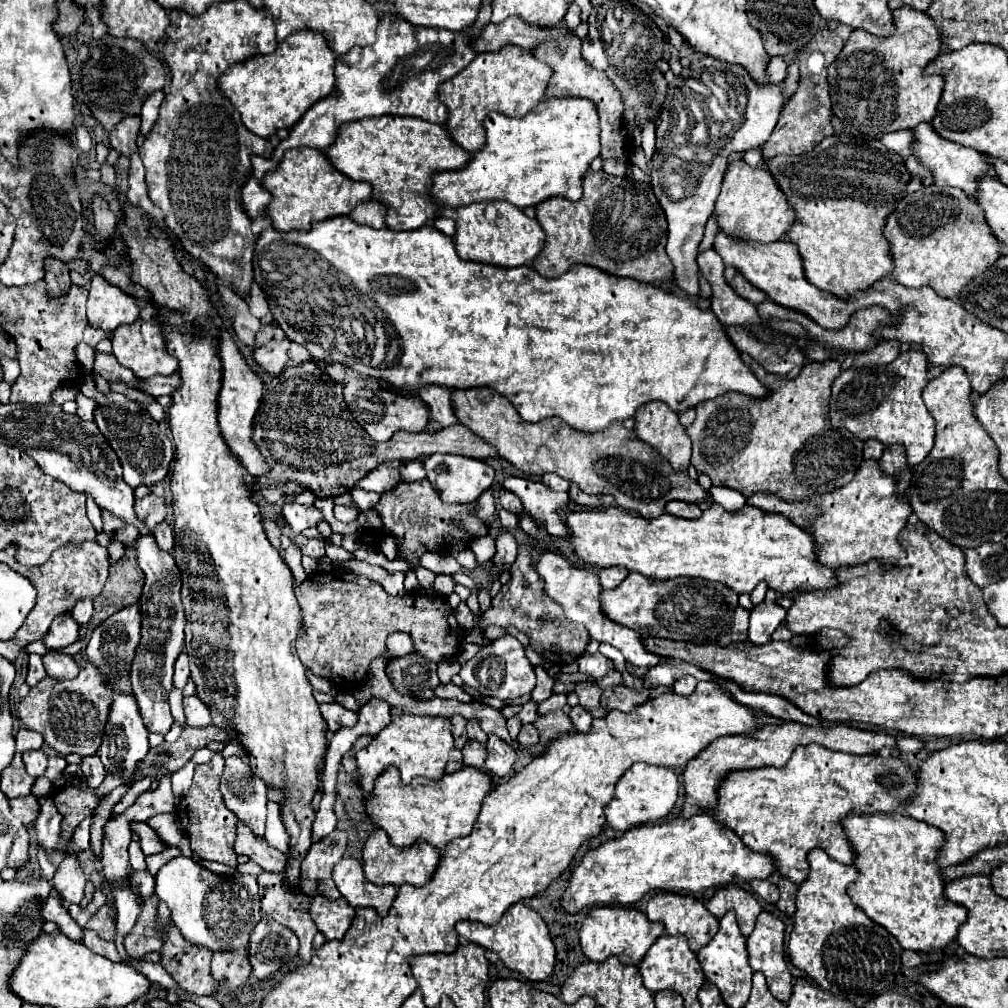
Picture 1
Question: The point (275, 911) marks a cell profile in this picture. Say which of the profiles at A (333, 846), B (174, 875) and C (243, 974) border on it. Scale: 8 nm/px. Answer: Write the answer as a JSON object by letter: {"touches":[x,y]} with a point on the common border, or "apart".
{"A":{"touches":[302,891]},"B":{"touches":[259,896]},"C":"apart"}

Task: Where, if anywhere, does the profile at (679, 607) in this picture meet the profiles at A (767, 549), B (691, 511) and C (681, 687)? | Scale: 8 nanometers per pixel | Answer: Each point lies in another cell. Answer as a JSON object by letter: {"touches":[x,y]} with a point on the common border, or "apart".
{"A":{"touches":[686,576]},"B":"apart","C":"apart"}

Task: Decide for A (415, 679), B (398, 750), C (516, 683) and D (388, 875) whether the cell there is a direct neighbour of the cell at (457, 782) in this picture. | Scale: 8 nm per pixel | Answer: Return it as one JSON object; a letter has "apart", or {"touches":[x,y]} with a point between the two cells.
{"A":"apart","B":{"touches":[400,777]},"C":"apart","D":{"touches":[410,845]}}

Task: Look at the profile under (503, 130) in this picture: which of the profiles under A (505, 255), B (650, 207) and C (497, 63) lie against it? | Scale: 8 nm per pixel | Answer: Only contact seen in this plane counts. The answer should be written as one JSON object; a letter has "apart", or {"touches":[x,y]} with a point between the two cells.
{"A":{"touches":[509,202]},"B":{"touches":[563,196]},"C":{"touches":[502,114]}}

